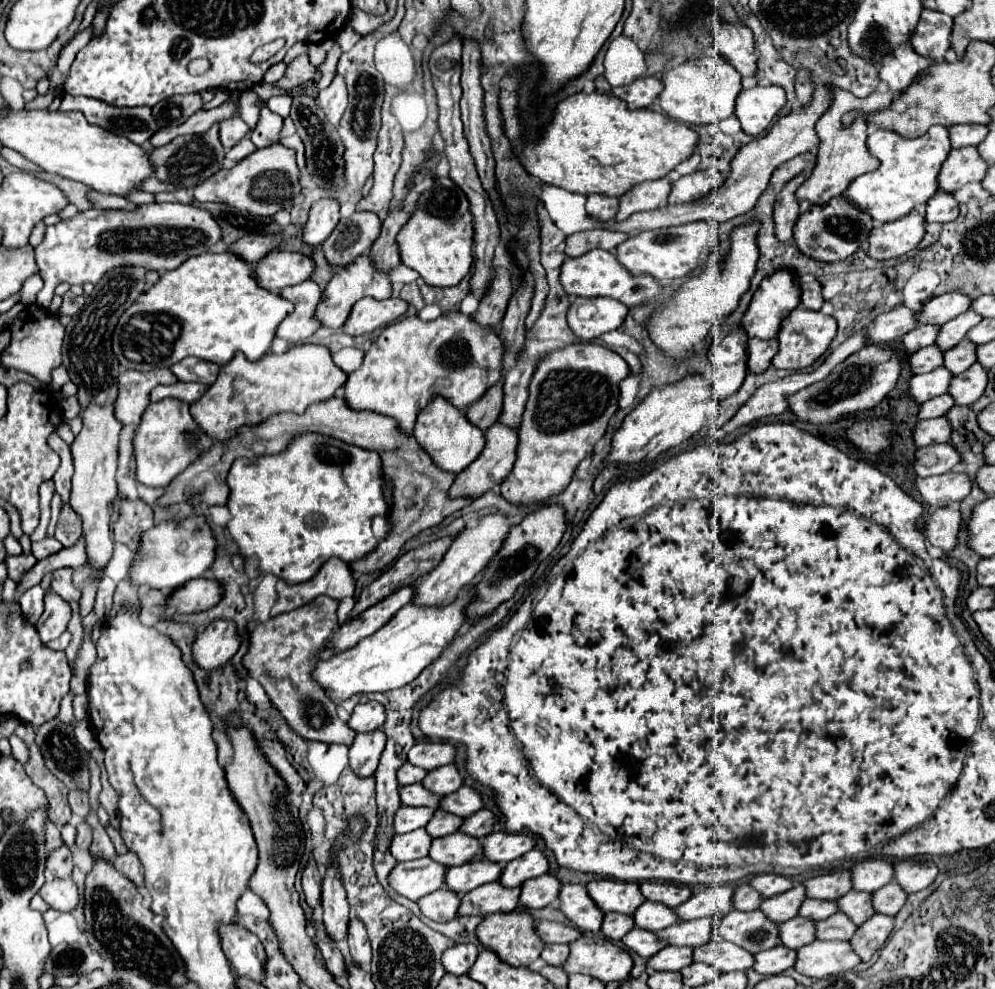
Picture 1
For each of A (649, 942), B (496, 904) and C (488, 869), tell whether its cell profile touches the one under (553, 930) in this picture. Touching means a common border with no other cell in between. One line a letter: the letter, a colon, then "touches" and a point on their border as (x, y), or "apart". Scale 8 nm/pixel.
A: apart
B: apart
C: apart

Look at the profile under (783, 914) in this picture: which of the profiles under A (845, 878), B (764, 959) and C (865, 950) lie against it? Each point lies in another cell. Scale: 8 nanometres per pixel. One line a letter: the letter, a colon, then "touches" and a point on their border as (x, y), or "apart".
A: touches (805, 889)
B: apart
C: apart

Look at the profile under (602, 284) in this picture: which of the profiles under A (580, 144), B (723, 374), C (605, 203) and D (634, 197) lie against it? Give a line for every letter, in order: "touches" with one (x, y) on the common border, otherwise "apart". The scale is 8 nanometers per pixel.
A: apart
B: apart
C: apart
D: apart

